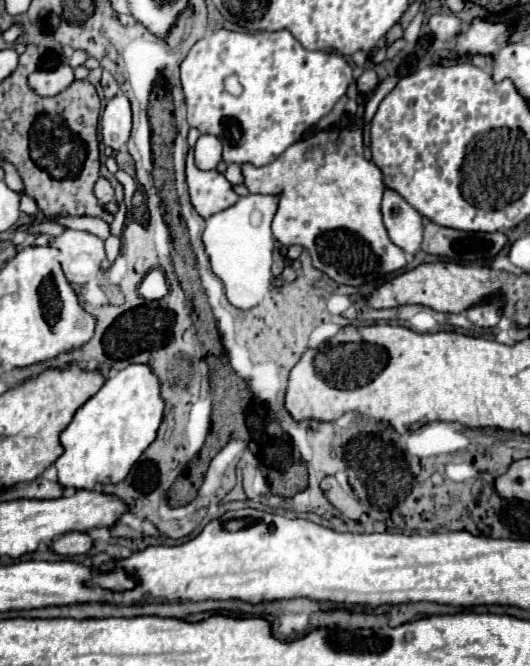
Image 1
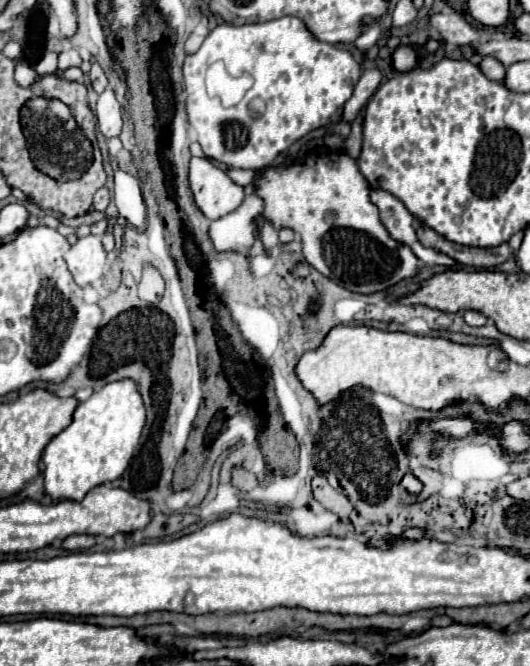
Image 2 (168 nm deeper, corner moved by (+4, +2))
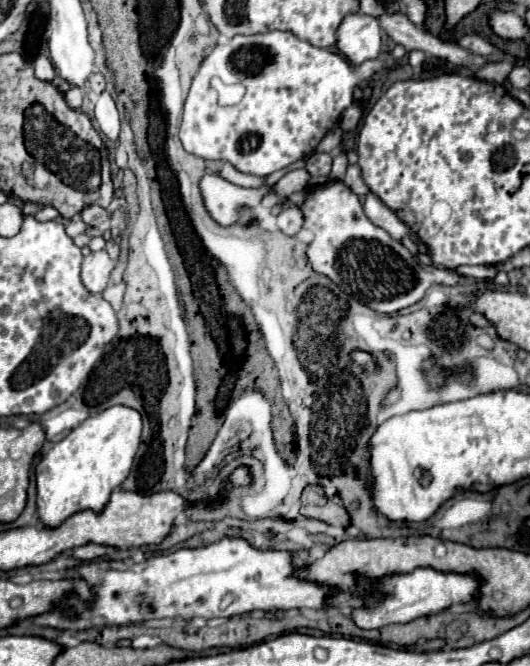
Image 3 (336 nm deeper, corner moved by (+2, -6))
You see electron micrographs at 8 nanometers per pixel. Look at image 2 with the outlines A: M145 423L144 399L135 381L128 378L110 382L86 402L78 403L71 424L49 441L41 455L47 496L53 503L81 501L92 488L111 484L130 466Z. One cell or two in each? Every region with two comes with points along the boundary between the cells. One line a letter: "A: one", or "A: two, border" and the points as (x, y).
A: one

